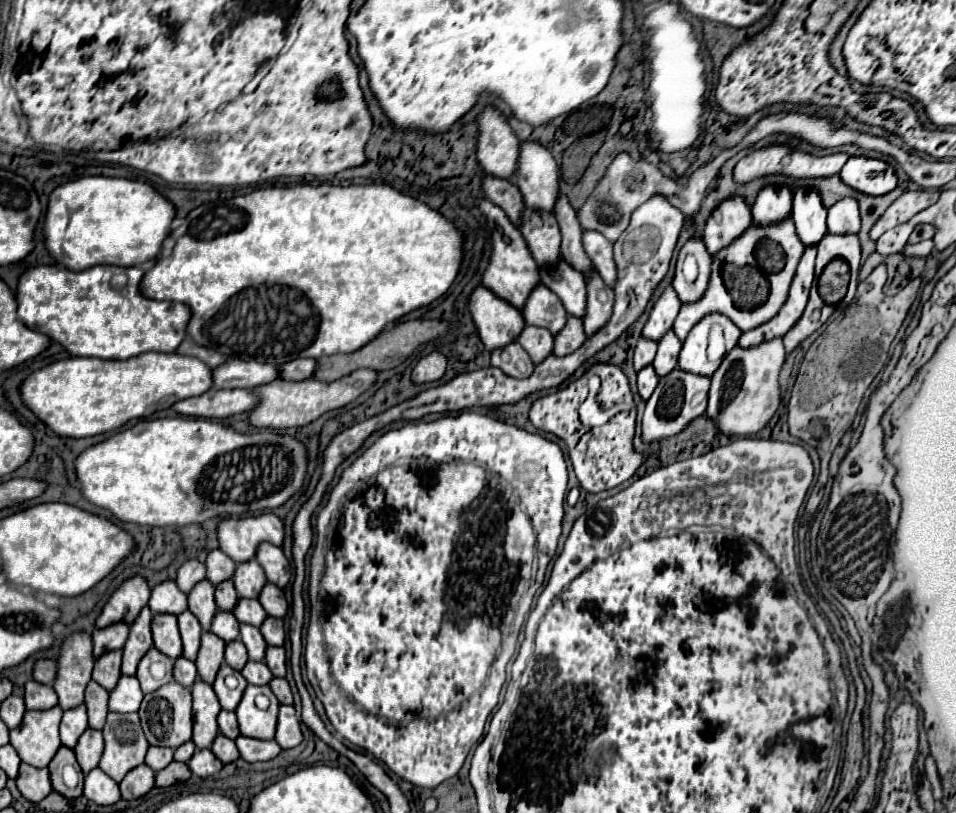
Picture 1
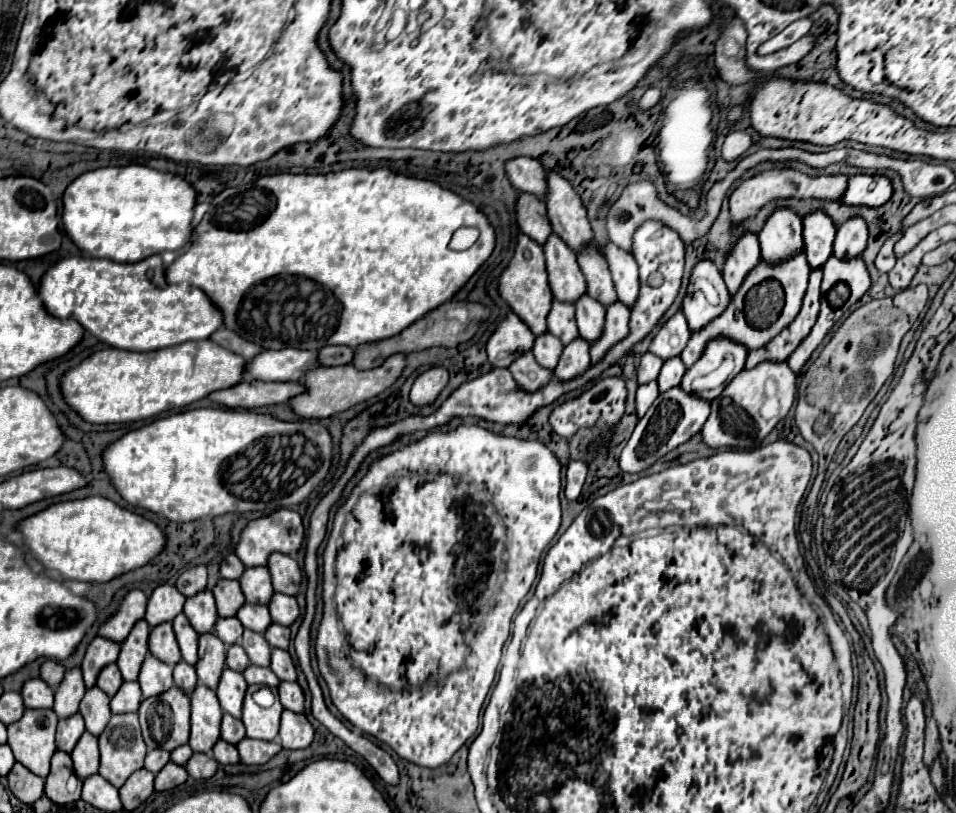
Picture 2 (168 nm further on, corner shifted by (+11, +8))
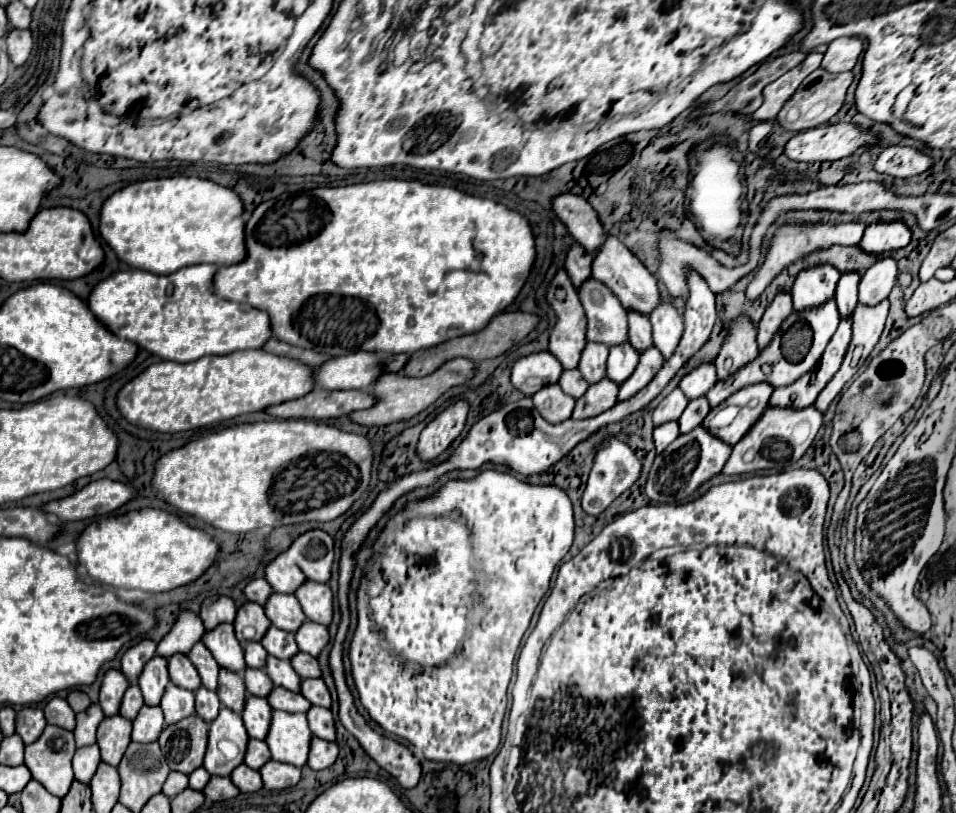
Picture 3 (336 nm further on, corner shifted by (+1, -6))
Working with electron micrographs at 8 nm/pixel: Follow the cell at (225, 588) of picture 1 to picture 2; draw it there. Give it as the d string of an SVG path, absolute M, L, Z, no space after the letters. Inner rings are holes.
M220 579L216 583L216 587L212 589L212 593L216 597L216 605L218 605L220 617L236 617L238 609L246 603L244 593L242 593L238 581Z

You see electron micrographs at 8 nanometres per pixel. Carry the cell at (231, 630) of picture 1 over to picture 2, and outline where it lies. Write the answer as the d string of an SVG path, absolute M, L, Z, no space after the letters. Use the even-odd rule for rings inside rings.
M228 617L228 619L218 619L216 623L216 635L220 637L220 641L230 647L234 643L238 643L238 639L242 637L242 623L236 617Z

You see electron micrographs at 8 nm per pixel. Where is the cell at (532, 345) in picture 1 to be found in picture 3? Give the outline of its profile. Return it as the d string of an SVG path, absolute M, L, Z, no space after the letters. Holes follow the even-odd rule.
M564 369L560 379L558 379L558 385L562 387L564 393L572 395L574 399L578 399L586 391L586 387L588 387L588 383L584 381L584 377L580 375L578 369Z

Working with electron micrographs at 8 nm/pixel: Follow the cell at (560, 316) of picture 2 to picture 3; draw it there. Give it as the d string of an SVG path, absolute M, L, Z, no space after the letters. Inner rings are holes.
M592 341L584 345L584 353L580 353L578 369L588 383L596 383L602 377L606 377L606 357L608 357L608 347Z

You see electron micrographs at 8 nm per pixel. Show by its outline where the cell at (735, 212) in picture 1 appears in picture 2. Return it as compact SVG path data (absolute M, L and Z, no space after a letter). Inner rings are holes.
M742 233L742 237L738 237L736 245L732 245L732 251L728 253L724 273L722 273L730 293L736 293L742 287L744 279L748 277L750 271L756 269L760 259L762 259L762 255L760 255L758 237L752 233Z

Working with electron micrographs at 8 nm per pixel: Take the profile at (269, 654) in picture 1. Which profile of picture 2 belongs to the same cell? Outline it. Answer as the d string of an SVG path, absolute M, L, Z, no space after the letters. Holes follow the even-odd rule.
M274 649L272 651L272 665L270 669L282 679L282 681L298 681L298 671L296 671L296 665L290 657L288 651L282 651L282 649Z

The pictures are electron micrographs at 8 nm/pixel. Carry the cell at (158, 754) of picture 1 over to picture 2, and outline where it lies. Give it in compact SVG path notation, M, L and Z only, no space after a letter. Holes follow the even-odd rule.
M154 749L154 751L150 751L150 753L146 755L144 767L146 767L150 773L156 775L168 761L170 761L170 753L168 753L168 751L164 751L164 749Z

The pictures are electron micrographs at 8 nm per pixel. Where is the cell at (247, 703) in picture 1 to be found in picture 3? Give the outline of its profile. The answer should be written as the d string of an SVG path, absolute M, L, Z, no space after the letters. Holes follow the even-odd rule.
M272 709L272 723L266 735L266 743L274 761L296 767L306 765L310 737L312 733L308 729L306 715Z

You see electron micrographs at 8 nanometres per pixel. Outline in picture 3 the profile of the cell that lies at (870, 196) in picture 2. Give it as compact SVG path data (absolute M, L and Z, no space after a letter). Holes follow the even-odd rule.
M896 219L896 221L872 221L872 223L868 223L866 229L864 229L862 245L860 245L860 247L862 247L864 251L868 251L868 253L880 255L880 253L888 253L890 249L900 249L900 247L904 247L908 241L910 241L910 229L908 229L900 219Z

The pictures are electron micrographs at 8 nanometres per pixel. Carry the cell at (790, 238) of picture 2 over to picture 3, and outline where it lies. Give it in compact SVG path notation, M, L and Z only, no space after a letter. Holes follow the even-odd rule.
M828 263L802 269L794 277L794 283L790 289L794 309L804 311L814 305L820 305L826 299L834 299L834 289L836 289L838 277L840 277L840 273L834 267L830 267Z

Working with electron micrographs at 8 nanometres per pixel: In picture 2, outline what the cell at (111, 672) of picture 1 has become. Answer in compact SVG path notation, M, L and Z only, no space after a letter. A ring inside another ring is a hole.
M108 665L108 669L102 669L102 673L100 673L100 677L98 677L98 687L100 687L108 697L114 697L122 683L124 683L124 679L122 679L122 675L120 675L118 665Z

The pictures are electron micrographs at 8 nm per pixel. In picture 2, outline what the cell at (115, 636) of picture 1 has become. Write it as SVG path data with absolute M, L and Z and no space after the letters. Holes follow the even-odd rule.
M96 637L96 639L88 645L88 651L86 651L84 661L82 661L82 675L84 675L84 683L86 683L90 689L96 685L98 673L100 673L106 665L116 663L118 653L120 653L120 645L114 645L112 641L106 641L104 637Z

